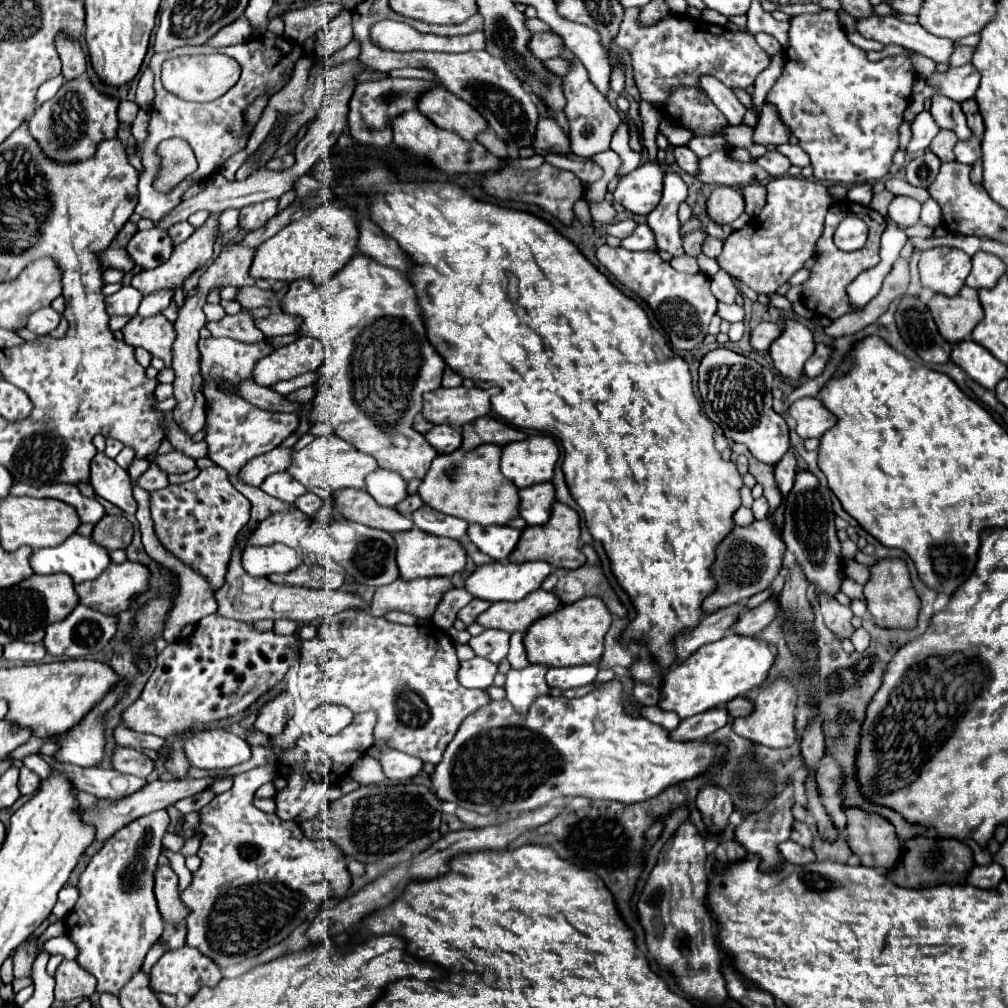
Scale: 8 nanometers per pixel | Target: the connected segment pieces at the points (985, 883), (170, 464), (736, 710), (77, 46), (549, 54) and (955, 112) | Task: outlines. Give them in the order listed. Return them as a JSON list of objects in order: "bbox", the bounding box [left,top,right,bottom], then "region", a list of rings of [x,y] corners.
[{"bbox":[967,862,1005,890],"region":[[[993,862],[989,866],[975,866],[971,872],[969,872],[969,878],[967,878],[967,884],[971,886],[977,886],[977,888],[983,888],[983,890],[989,890],[989,888],[997,888],[997,884],[1005,878],[1005,872],[1003,868]]]},{"bbox":[155,450,197,474],"region":[[[173,450],[169,454],[163,454],[163,456],[157,456],[155,462],[159,464],[161,470],[165,470],[167,474],[181,474],[181,472],[189,472],[193,470],[197,464],[195,464],[195,458],[191,456],[185,456],[183,452],[179,450]]]},{"bbox":[725,696,753,718],"region":[[[739,696],[739,698],[735,698],[733,702],[729,702],[729,704],[725,706],[725,710],[727,710],[727,714],[729,714],[731,718],[739,718],[739,716],[749,716],[749,712],[753,710],[753,706],[751,706],[749,700],[745,700],[743,696]]]},{"bbox":[55,32,87,80],"region":[[[59,32],[55,36],[55,48],[57,48],[57,54],[63,62],[63,76],[65,80],[73,80],[77,76],[81,76],[87,68],[87,56],[81,48],[81,42],[75,40],[75,38],[69,38],[67,34]]]},{"bbox":[529,32,563,60],"region":[[[539,32],[539,34],[533,34],[529,40],[529,50],[539,60],[549,60],[559,56],[563,50],[561,46],[563,46],[563,40],[555,32]]]},{"bbox":[931,96,973,140],"region":[[[935,96],[931,100],[931,116],[937,122],[939,128],[953,130],[959,140],[967,140],[973,134],[969,132],[965,124],[965,114],[961,112],[961,104],[955,100],[949,100],[947,96]]]}]

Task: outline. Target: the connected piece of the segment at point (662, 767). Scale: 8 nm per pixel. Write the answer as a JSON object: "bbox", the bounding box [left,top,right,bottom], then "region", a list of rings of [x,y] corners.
{"bbox":[429,680,725,814],"region":[[[609,680],[601,688],[577,698],[567,700],[565,696],[541,696],[525,716],[521,716],[509,700],[491,700],[485,708],[479,708],[467,716],[455,738],[449,742],[441,764],[435,766],[429,776],[439,800],[455,802],[465,810],[477,814],[491,812],[527,812],[535,810],[551,800],[567,796],[585,796],[589,800],[617,800],[633,804],[657,796],[669,784],[689,780],[711,764],[721,760],[725,754],[723,746],[699,742],[673,742],[661,726],[633,718],[623,706],[623,686],[619,680]]]}

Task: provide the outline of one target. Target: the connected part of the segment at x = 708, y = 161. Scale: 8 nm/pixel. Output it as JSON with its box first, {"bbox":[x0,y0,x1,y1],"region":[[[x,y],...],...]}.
{"bbox":[695,152,769,186],"region":[[[713,152],[711,156],[701,158],[699,164],[701,164],[701,172],[697,172],[695,178],[705,184],[747,186],[769,178],[769,174],[755,164],[741,164],[729,160],[727,152]]]}

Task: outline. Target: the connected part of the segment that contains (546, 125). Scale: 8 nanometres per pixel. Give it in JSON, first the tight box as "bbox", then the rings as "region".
{"bbox":[531,118,569,154],"region":[[[541,118],[537,124],[537,136],[533,138],[531,148],[535,150],[549,150],[555,154],[569,154],[569,138],[559,128],[555,118]]]}

